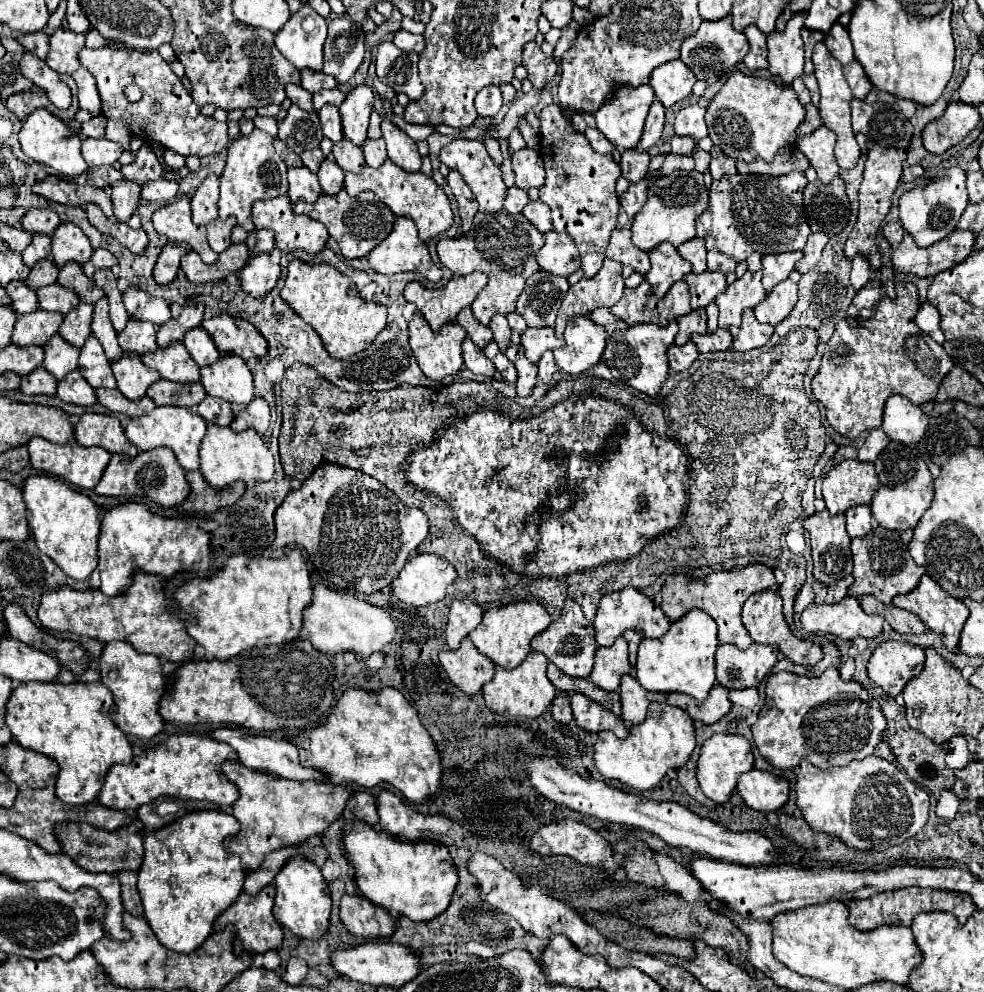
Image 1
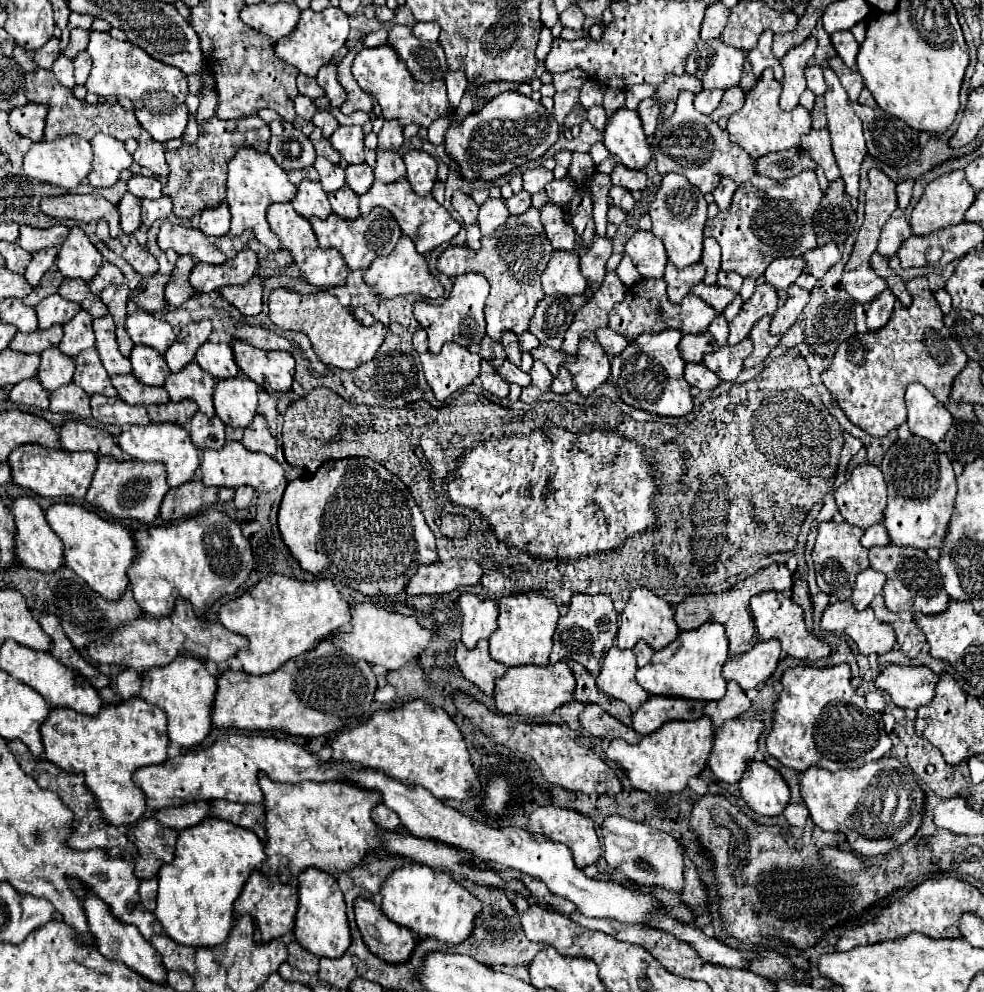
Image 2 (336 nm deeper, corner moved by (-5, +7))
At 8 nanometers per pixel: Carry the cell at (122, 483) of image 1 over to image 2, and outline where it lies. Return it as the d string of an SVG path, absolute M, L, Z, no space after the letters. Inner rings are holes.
M105 455L99 457L99 465L97 471L93 475L93 483L85 495L85 499L95 505L101 507L103 511L115 515L115 517L131 517L131 519L139 519L145 523L151 523L161 509L161 501L165 497L165 493L169 491L169 483L165 481L165 465L157 463L157 461L115 461L113 457Z

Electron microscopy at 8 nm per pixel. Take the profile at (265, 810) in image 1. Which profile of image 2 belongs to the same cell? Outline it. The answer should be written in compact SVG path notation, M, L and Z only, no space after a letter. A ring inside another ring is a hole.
M259 773L259 787L265 797L265 853L273 863L273 871L283 883L293 881L307 867L319 867L333 873L335 869L347 871L353 865L361 863L363 857L375 851L381 845L377 835L377 825L371 819L371 809L381 801L381 793L367 791L345 781L303 781L303 783L275 783L265 773Z

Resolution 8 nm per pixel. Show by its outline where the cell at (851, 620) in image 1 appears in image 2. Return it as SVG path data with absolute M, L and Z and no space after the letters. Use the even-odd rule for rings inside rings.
M851 601L829 605L823 611L819 625L823 631L849 635L863 655L887 653L895 643L895 631L891 625L879 621L873 615L873 609L857 611Z

